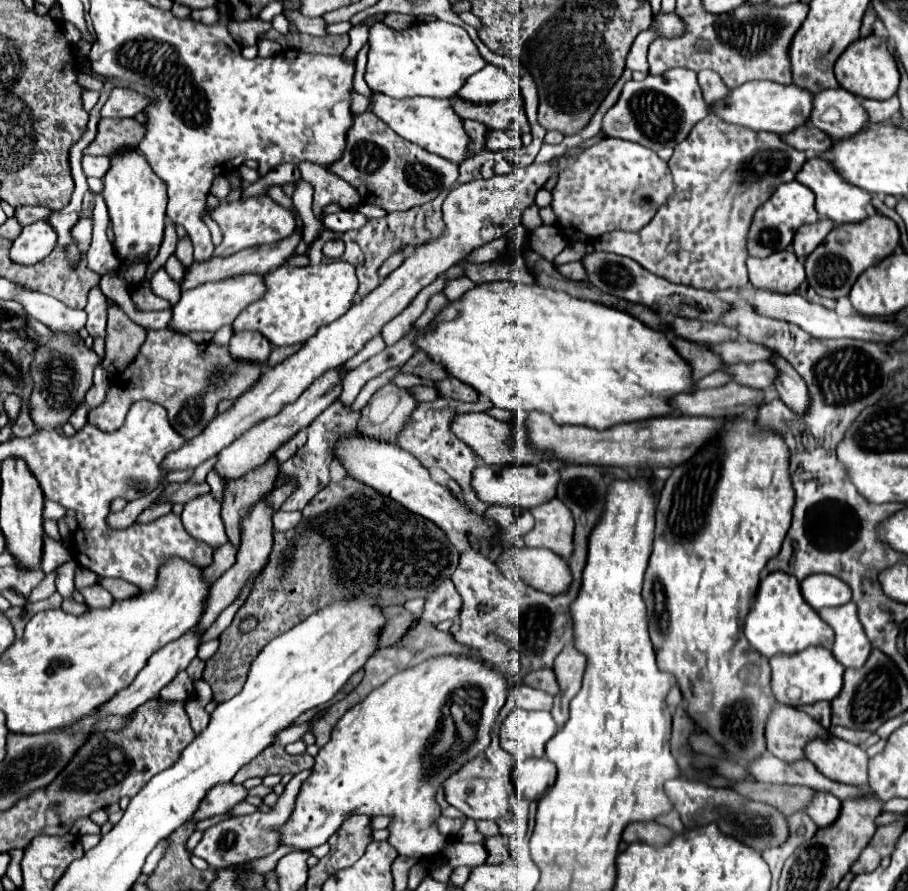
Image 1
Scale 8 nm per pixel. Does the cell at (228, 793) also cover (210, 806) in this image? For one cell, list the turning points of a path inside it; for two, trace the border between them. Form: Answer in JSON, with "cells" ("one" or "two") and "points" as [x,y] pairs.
{"cells":"one","points":[[212,808]]}

